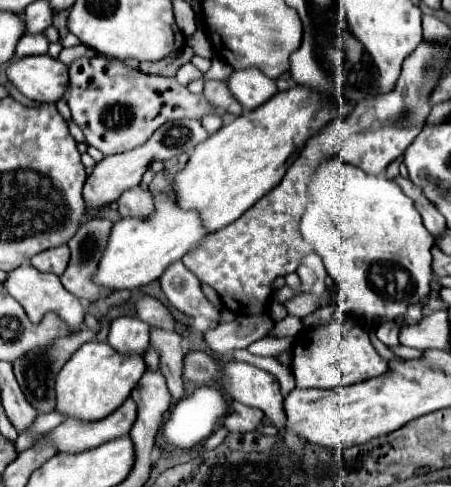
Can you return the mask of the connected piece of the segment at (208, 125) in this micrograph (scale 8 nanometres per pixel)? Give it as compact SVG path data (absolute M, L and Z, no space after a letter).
M208 113L208 115L204 115L200 121L202 121L204 129L206 129L210 135L216 133L216 131L222 127L222 117L216 115L216 113Z

